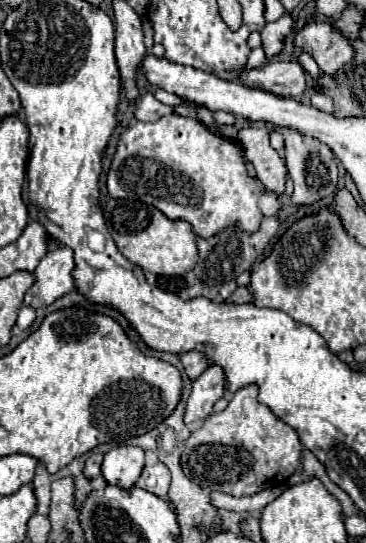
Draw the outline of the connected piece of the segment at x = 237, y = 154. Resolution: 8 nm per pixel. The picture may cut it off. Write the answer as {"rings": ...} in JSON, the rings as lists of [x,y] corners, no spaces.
{"rings":[[[170,113],[154,123],[136,121],[124,129],[108,171],[106,187],[110,197],[138,199],[146,205],[156,207],[172,221],[190,223],[194,235],[202,239],[214,237],[216,233],[230,227],[236,227],[244,233],[256,233],[264,217],[258,207],[258,199],[266,193],[266,187],[260,183],[258,177],[248,175],[240,143],[212,133],[198,119],[180,117],[176,113]]]}

